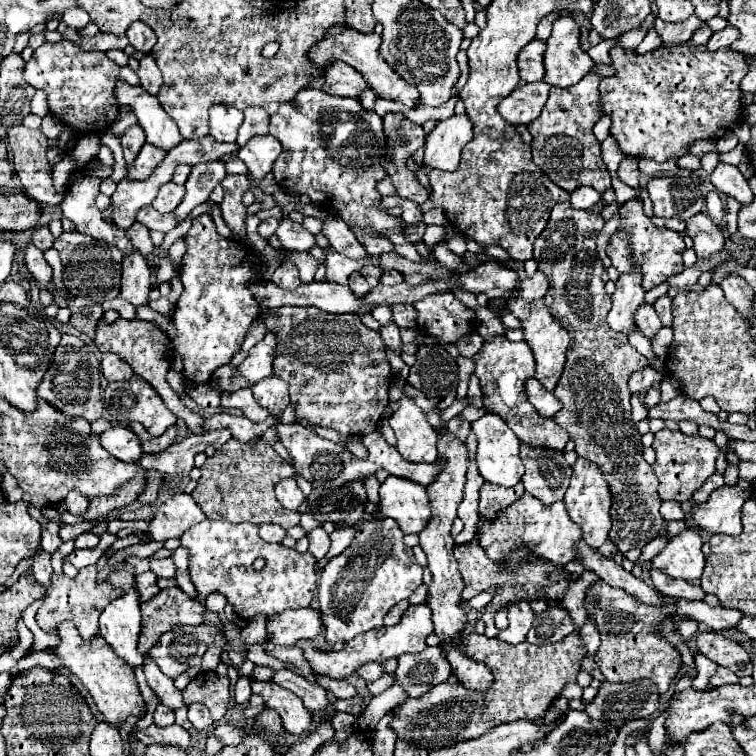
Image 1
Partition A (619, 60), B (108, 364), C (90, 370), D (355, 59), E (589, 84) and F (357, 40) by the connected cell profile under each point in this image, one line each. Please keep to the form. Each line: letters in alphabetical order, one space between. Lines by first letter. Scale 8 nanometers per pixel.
A
B
C
D F
E

